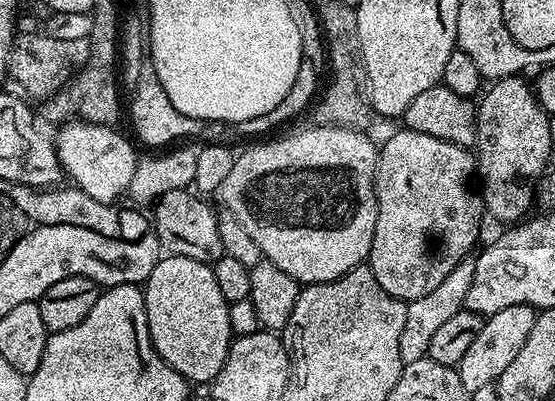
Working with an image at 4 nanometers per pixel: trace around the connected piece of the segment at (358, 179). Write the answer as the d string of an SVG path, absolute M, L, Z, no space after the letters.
M331 124L310 126L291 132L268 144L255 144L236 155L233 170L221 189L222 207L245 228L257 244L262 259L285 270L300 285L335 280L360 267L370 257L375 209L375 161L377 144L354 128L334 128Z

